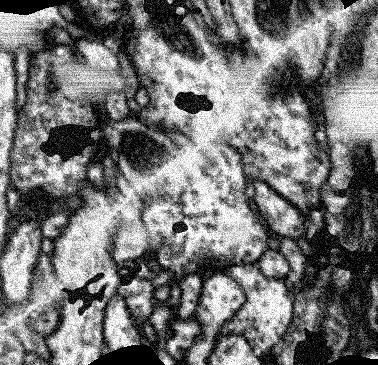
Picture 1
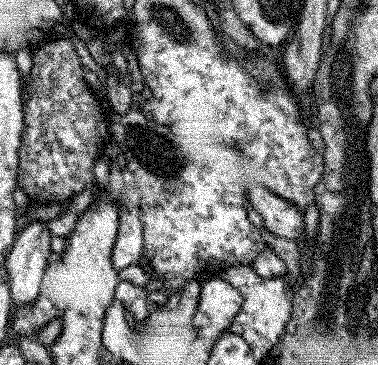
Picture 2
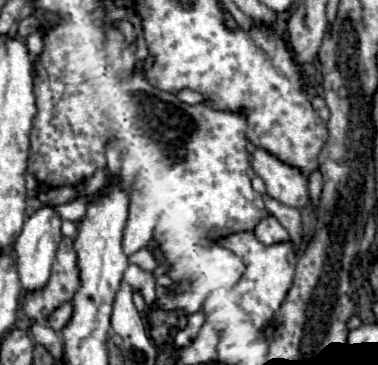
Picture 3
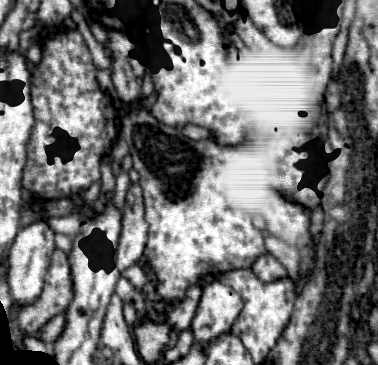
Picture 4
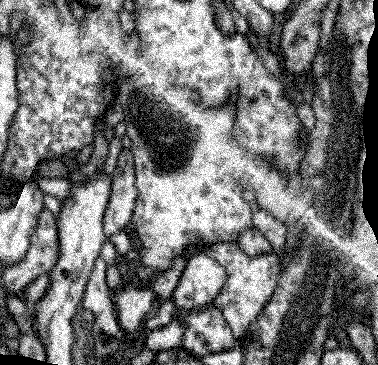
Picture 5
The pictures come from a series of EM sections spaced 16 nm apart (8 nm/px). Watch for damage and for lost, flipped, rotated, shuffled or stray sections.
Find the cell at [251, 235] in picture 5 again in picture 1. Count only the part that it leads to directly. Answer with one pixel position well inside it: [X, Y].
[274, 264]

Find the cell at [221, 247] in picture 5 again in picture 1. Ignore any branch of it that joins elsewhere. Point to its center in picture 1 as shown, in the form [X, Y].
[268, 311]

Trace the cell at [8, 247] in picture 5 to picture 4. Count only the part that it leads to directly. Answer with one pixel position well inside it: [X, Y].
[29, 259]

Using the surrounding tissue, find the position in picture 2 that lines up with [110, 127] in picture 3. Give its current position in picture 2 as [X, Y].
[96, 144]

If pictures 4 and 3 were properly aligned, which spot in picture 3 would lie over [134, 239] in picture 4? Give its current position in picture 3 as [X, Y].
[141, 224]

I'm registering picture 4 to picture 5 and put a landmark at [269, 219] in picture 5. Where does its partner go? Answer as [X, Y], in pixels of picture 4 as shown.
[280, 243]

